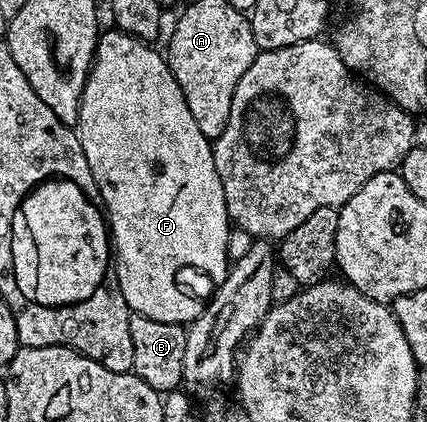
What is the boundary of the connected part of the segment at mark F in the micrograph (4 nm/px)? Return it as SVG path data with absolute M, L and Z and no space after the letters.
M118 29L104 30L99 37L99 43L95 47L95 62L91 65L91 71L87 74L87 84L81 97L81 109L79 110L79 121L77 134L81 141L81 149L85 149L85 161L89 161L89 169L95 178L95 184L99 190L99 198L103 200L111 238L113 240L113 258L115 261L115 272L119 278L119 288L125 297L125 301L136 315L144 315L153 321L165 321L166 323L182 323L190 325L197 317L201 317L205 306L204 296L194 295L186 291L179 284L179 271L186 267L192 267L200 271L211 285L217 285L225 281L229 258L227 259L227 246L231 243L231 231L233 224L227 215L225 205L225 189L221 189L221 177L217 177L217 165L215 164L215 153L212 140L197 129L197 121L193 121L193 113L189 113L189 105L185 105L185 97L181 93L181 85L173 77L166 58L154 50L154 46L142 43L141 40L127 35Z

